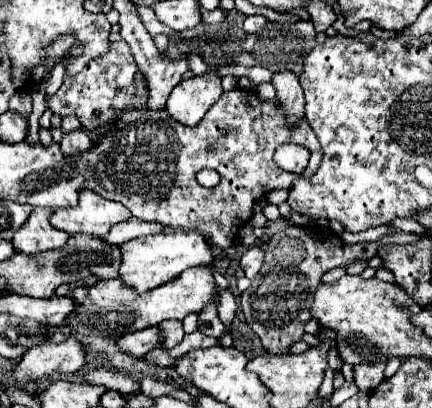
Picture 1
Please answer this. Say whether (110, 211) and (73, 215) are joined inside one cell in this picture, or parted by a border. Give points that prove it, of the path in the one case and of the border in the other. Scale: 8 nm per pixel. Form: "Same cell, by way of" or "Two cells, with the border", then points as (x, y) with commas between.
Same cell, by way of (92, 214)

